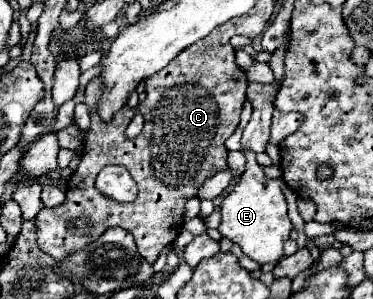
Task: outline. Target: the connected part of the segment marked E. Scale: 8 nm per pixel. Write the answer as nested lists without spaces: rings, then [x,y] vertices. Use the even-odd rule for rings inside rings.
[[[244,149],[246,171],[238,179],[232,193],[222,201],[222,223],[218,231],[222,237],[234,241],[250,259],[258,263],[278,263],[284,257],[284,241],[290,239],[292,223],[288,219],[286,199],[282,193],[282,179],[266,179],[262,167],[256,163],[256,154]]]

